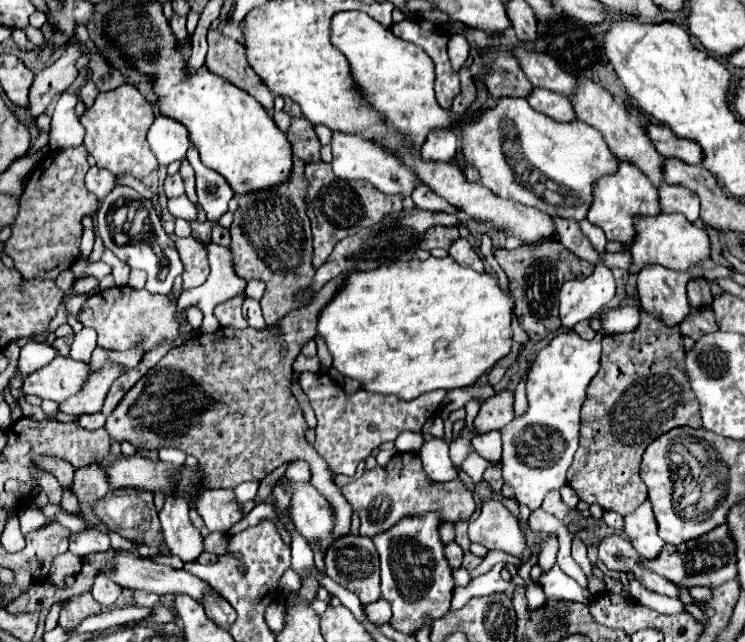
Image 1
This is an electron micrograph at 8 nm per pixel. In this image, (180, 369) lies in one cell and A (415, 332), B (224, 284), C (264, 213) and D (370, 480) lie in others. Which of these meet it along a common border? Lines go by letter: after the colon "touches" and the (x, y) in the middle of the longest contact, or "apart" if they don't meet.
A: touches (328, 303)
B: touches (212, 331)
C: touches (290, 311)
D: touches (346, 499)

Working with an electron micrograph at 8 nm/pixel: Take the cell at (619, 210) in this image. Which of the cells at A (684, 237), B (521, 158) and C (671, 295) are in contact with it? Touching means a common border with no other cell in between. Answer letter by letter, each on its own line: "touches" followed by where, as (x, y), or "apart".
A: touches (635, 228)
B: touches (594, 183)
C: apart

